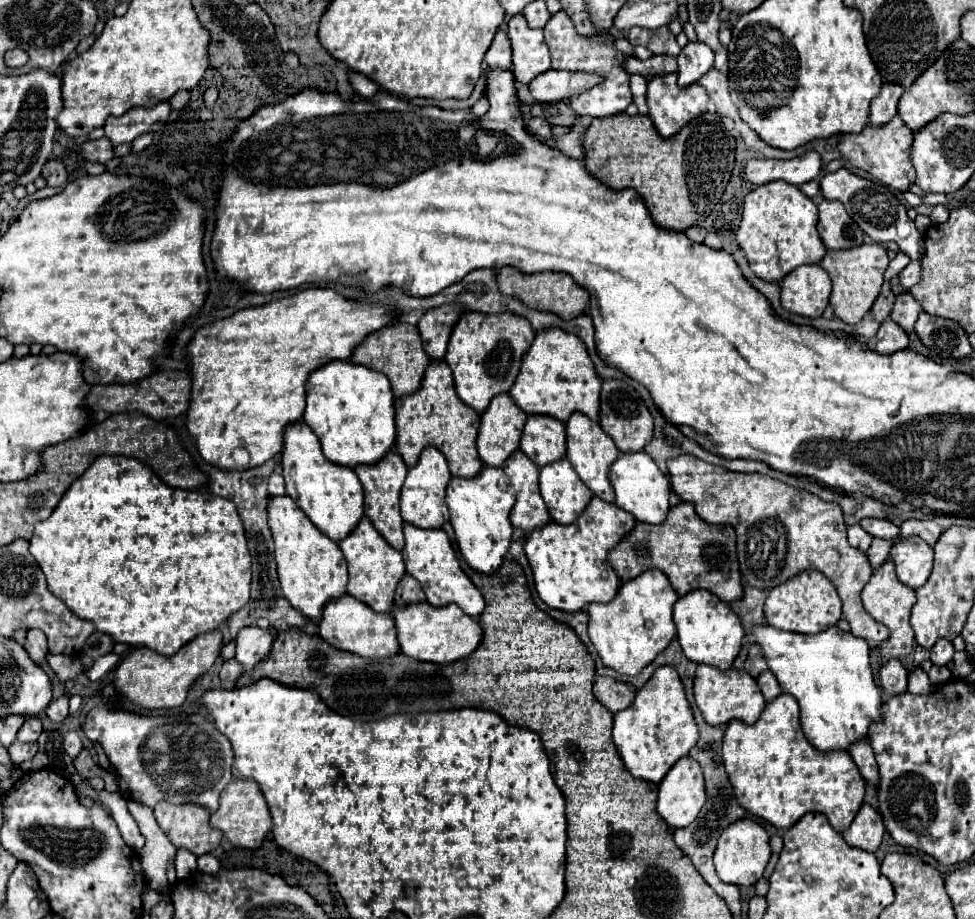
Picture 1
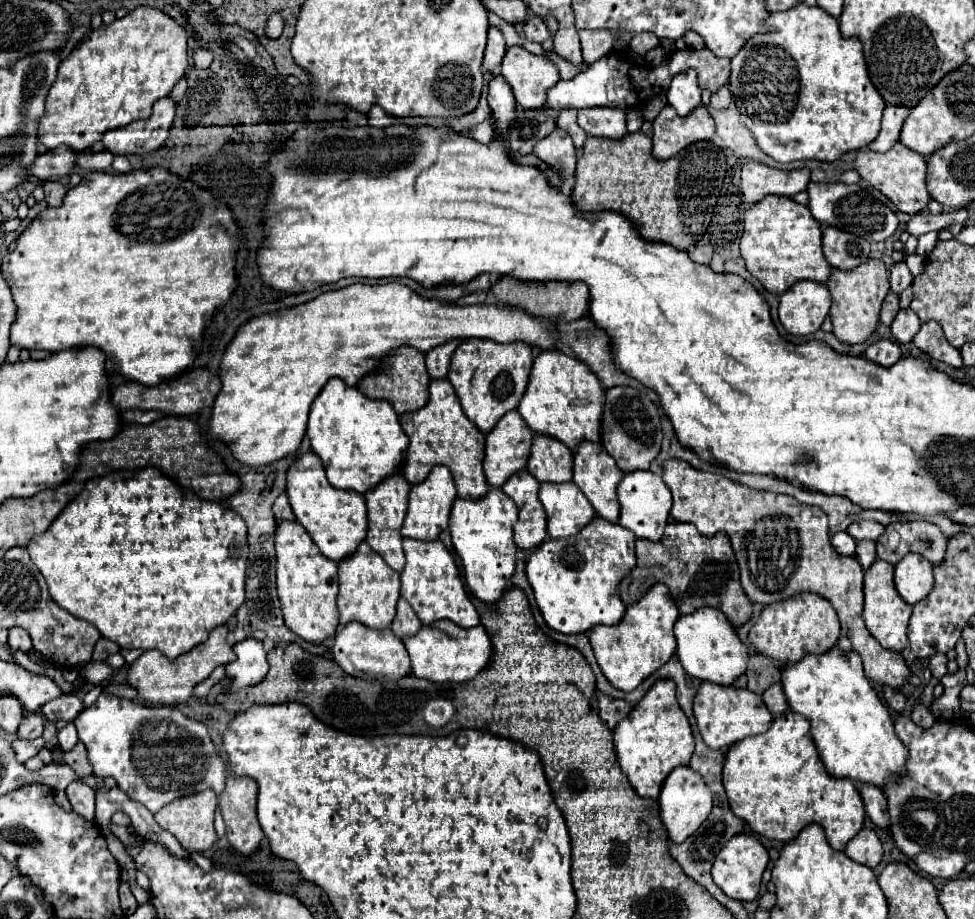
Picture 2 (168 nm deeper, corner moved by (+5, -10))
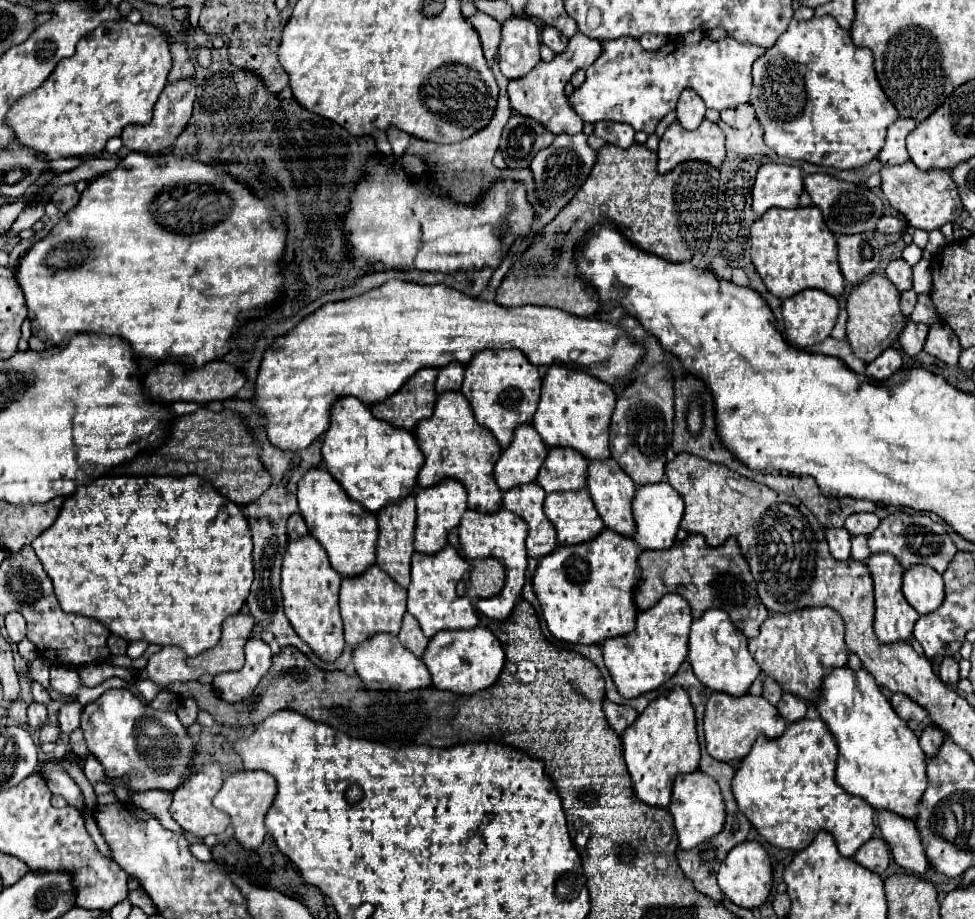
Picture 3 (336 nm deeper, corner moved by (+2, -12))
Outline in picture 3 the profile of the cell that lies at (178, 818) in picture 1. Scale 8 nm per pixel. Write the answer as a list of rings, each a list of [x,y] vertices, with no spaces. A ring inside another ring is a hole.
[[[208,762],[204,764],[198,772],[194,772],[188,780],[184,780],[176,792],[174,792],[174,802],[170,806],[170,812],[172,812],[172,818],[186,830],[186,832],[192,832],[194,836],[198,838],[204,838],[208,834],[222,834],[228,824],[230,824],[230,816],[218,808],[214,808],[212,804],[212,798],[216,796],[216,792],[222,788],[224,784],[224,778],[222,778],[222,768],[220,768],[220,762]]]

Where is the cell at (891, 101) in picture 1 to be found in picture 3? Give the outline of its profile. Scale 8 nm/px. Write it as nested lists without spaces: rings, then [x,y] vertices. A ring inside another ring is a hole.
[[[898,118],[890,128],[888,128],[888,136],[886,136],[886,144],[878,154],[878,160],[882,164],[888,166],[896,166],[896,164],[904,164],[910,160],[908,150],[906,150],[906,136],[916,128],[916,120],[904,120]]]

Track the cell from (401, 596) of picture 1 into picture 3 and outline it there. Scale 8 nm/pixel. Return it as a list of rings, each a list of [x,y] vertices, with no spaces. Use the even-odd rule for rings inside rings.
[[[404,614],[404,620],[402,620],[402,628],[400,628],[400,634],[398,634],[398,640],[418,658],[422,658],[426,646],[428,646],[428,638],[422,634],[422,628],[420,624],[414,620],[412,614]]]

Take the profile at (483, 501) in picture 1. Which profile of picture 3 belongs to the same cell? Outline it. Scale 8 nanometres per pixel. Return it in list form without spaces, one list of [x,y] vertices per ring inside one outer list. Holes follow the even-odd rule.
[[[500,508],[494,514],[466,510],[464,516],[462,516],[462,522],[458,526],[458,534],[460,534],[462,550],[464,550],[468,560],[496,558],[504,564],[506,584],[504,584],[502,592],[488,598],[488,600],[478,598],[476,608],[492,620],[506,620],[512,614],[512,608],[518,602],[522,586],[524,586],[524,574],[526,574],[526,566],[528,566],[528,556],[526,556],[524,542],[526,542],[526,536],[528,536],[528,524],[524,524],[524,520],[520,516],[516,516],[514,512],[508,512],[506,508]]]

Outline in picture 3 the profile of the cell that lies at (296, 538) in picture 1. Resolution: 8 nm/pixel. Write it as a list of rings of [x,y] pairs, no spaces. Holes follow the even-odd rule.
[[[304,536],[288,544],[282,564],[282,596],[286,616],[296,634],[312,648],[316,656],[326,662],[334,662],[344,650],[342,618],[338,610],[340,574],[330,566],[326,550],[312,536]]]

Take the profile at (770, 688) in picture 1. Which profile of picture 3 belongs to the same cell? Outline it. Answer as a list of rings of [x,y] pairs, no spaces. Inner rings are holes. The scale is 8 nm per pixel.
[[[784,694],[776,708],[778,708],[780,716],[782,716],[788,724],[794,724],[796,720],[802,720],[802,718],[806,716],[806,710],[808,710],[806,704],[804,704],[800,698],[792,696],[792,694]]]

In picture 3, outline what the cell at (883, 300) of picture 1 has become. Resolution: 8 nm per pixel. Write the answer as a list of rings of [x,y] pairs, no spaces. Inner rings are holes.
[[[906,290],[906,292],[902,294],[900,308],[902,308],[904,316],[910,316],[910,314],[912,314],[912,310],[914,310],[914,306],[916,306],[916,298],[918,298],[918,294],[916,294],[914,290]]]

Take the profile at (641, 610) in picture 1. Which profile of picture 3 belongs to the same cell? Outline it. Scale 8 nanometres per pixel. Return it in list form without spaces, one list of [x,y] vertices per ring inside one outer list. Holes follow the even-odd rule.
[[[664,596],[660,604],[638,612],[634,632],[628,636],[610,638],[602,644],[606,668],[624,698],[638,698],[646,692],[652,692],[678,672],[680,664],[688,656],[688,634],[692,620],[690,606],[682,596]]]

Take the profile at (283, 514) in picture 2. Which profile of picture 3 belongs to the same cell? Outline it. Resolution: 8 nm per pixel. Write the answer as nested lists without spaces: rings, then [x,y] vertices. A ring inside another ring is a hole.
[[[298,512],[292,514],[290,520],[288,520],[288,536],[290,536],[290,540],[298,540],[298,538],[302,538],[306,534],[308,534],[308,528],[304,524],[304,518]]]

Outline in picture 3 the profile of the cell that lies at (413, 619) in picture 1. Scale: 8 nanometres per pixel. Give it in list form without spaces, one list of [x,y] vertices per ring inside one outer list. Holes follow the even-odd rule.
[[[480,626],[472,630],[438,632],[430,640],[422,660],[428,666],[434,686],[438,690],[450,690],[454,694],[466,694],[466,696],[490,688],[498,680],[506,662],[502,644],[496,640],[496,636],[488,628],[480,628]]]

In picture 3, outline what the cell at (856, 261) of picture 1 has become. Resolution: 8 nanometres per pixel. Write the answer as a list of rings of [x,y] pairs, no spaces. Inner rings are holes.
[[[876,272],[848,294],[846,310],[848,310],[848,326],[846,326],[848,344],[852,346],[854,354],[866,364],[876,360],[880,352],[890,348],[892,342],[898,340],[898,336],[906,326],[904,324],[906,316],[900,310],[900,292],[890,284],[886,276]]]

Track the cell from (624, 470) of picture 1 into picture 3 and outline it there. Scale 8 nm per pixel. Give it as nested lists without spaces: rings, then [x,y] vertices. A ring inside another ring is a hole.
[[[662,480],[660,484],[646,484],[636,490],[636,498],[632,506],[636,520],[634,540],[644,550],[668,550],[676,542],[680,520],[684,516],[684,500],[680,498],[680,494],[666,480]]]

